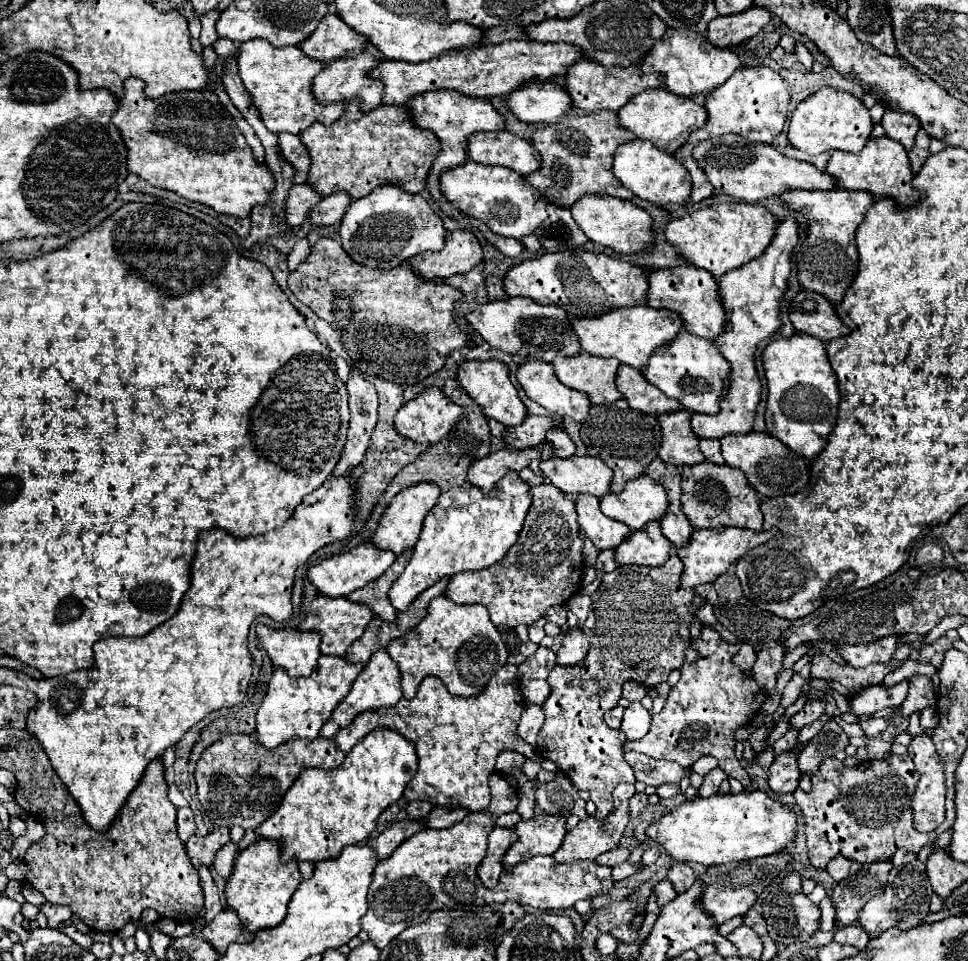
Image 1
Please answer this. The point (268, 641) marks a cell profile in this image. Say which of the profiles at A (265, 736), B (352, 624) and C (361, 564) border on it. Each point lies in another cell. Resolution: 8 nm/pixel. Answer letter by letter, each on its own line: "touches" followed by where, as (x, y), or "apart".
A: touches (299, 675)
B: touches (316, 631)
C: apart

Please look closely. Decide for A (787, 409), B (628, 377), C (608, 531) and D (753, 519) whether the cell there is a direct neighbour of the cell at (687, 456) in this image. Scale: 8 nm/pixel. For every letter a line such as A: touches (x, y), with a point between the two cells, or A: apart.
A: apart
B: touches (669, 411)
C: apart
D: touches (692, 465)

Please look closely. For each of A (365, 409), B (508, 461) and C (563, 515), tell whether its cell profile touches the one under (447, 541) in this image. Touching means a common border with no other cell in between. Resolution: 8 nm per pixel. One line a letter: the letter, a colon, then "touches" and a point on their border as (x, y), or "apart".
A: apart
B: touches (494, 484)
C: touches (508, 548)

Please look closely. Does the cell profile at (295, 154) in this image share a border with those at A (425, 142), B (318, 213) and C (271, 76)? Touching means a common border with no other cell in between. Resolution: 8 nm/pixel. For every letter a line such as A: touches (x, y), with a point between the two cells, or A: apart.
A: touches (308, 152)
B: apart
C: touches (289, 132)

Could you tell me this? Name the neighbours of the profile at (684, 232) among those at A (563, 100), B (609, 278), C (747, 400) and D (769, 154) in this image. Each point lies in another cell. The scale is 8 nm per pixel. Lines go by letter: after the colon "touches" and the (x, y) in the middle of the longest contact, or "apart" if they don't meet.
A: apart
B: apart
C: touches (752, 259)
D: touches (747, 202)

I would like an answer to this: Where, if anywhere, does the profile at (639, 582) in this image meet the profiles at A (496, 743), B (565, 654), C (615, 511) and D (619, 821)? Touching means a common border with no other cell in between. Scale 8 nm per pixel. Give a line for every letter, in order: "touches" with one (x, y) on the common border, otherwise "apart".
A: touches (537, 752)
B: touches (584, 656)
C: apart
D: touches (613, 799)

